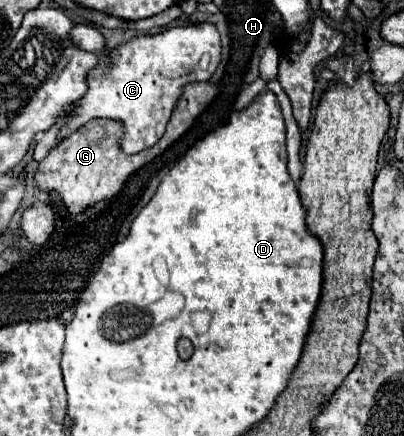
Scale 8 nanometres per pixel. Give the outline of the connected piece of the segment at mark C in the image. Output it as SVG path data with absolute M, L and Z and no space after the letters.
M201 22L175 26L153 36L139 36L111 50L113 68L109 70L107 54L101 64L89 72L89 90L75 106L71 122L61 130L61 138L89 122L91 118L115 118L123 122L125 138L121 146L127 154L137 154L159 142L169 122L171 110L189 82L209 80L221 62L221 36L215 24Z

